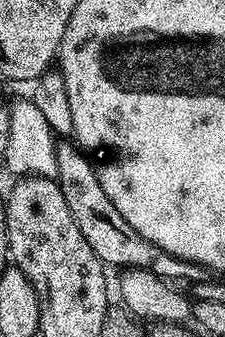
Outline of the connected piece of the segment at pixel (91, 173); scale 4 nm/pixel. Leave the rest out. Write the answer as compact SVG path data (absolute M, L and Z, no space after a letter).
M62 142L56 147L56 177L60 190L64 194L64 202L68 202L68 210L72 210L72 218L76 226L80 226L80 234L84 234L84 242L92 246L103 265L116 264L119 269L145 268L152 274L162 277L167 282L174 280L190 280L202 282L207 279L207 269L199 264L176 258L167 252L161 252L155 244L150 244L112 206L112 198L104 194L104 186L100 186L98 171L89 155L83 154L73 143Z

